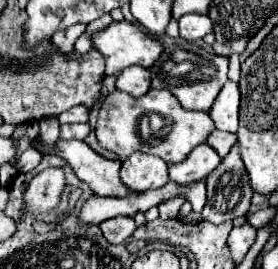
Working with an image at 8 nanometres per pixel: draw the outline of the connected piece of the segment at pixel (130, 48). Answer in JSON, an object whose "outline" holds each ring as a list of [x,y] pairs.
{"outline":[[[125,19],[111,21],[111,25],[107,25],[105,29],[93,33],[91,43],[93,49],[97,49],[105,57],[104,78],[119,75],[131,65],[151,67],[163,49],[157,39],[151,39],[147,33]]]}

